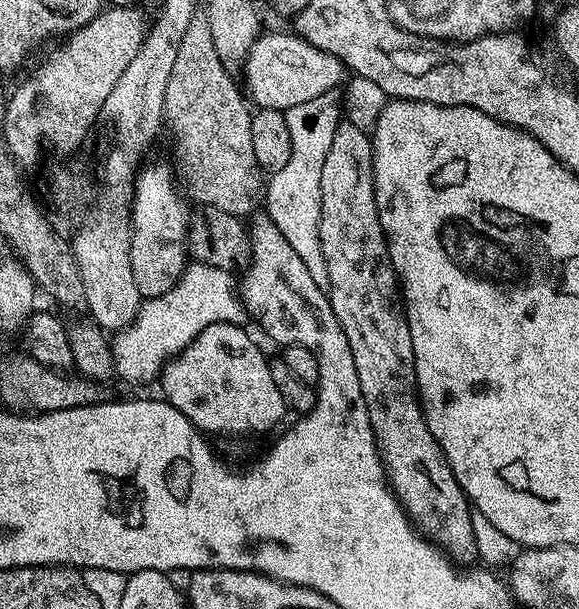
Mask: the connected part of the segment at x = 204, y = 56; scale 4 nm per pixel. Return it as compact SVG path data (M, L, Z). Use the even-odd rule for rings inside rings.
M193 18L192 23L186 29L186 33L182 37L182 41L178 45L178 51L174 57L174 65L170 69L170 79L166 81L166 91L164 97L164 118L163 122L172 126L172 135L176 138L176 151L180 154L180 163L184 168L178 171L179 178L182 180L183 190L186 192L189 200L197 199L198 202L204 203L205 208L213 207L214 209L222 209L222 213L230 213L241 217L248 217L257 210L258 204L262 199L262 192L266 187L266 175L260 166L258 157L254 157L254 137L252 136L252 118L253 112L248 112L250 108L249 100L246 98L245 92L240 91L232 84L232 79L228 76L229 68L226 66L220 54L214 49L214 41L210 37L210 29L207 22L203 18Z

